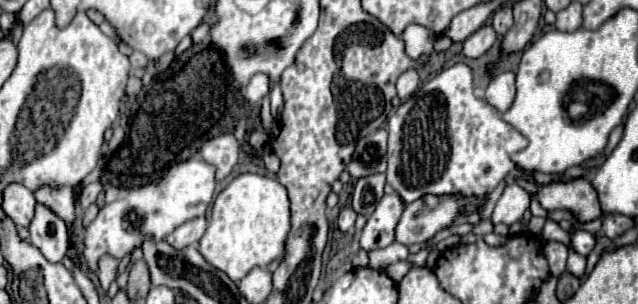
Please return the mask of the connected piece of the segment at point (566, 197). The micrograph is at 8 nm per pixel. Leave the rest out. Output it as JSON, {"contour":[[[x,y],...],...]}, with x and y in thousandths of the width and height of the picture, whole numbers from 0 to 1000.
{"contour":[[[920,579],[848,612],[842,651],[854,691],[895,697],[908,737],[942,717],[939,651],[933,638],[933,612],[926,612],[926,586]]]}

